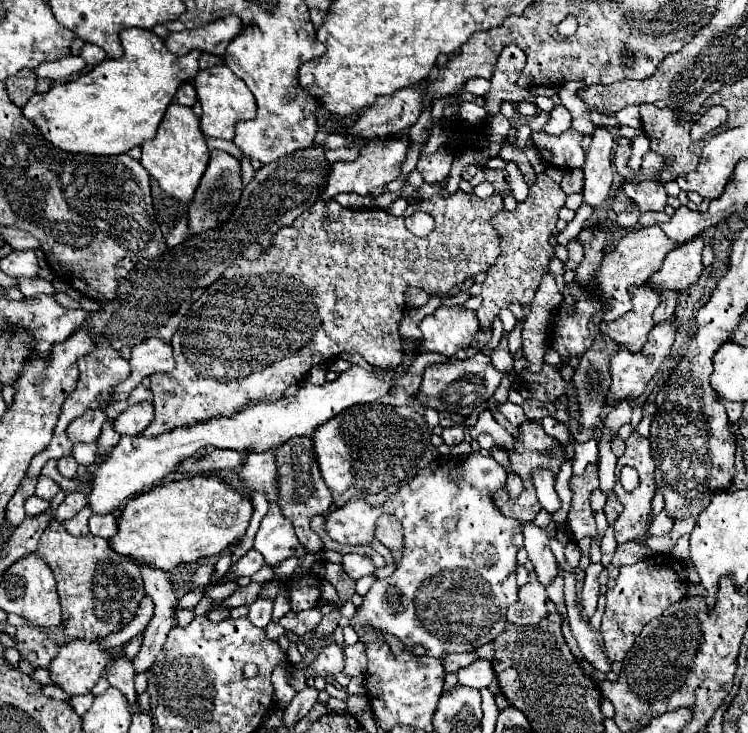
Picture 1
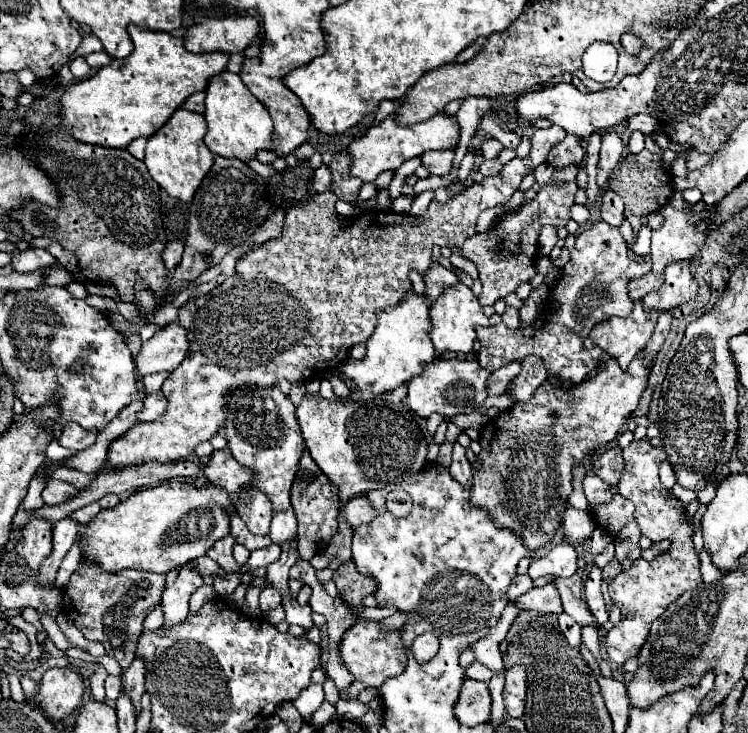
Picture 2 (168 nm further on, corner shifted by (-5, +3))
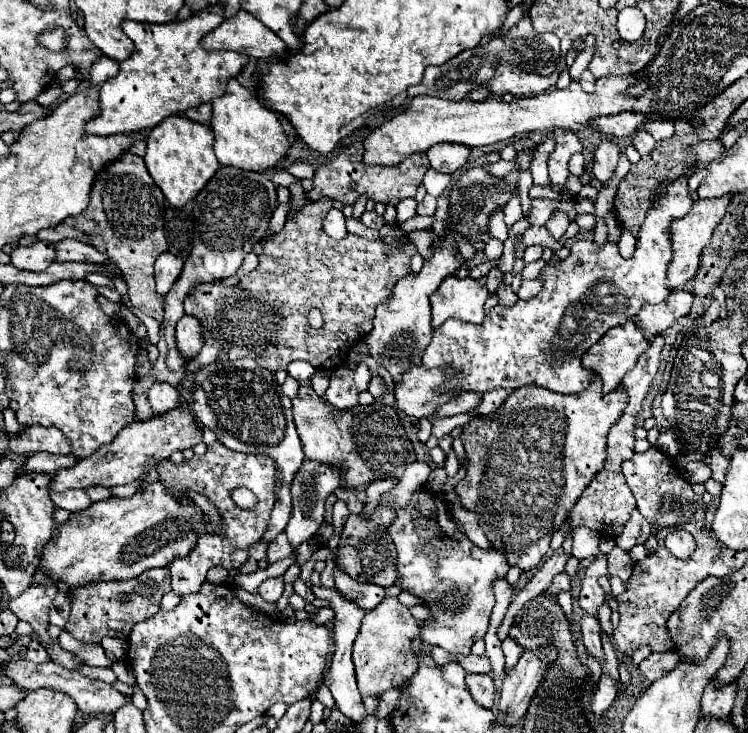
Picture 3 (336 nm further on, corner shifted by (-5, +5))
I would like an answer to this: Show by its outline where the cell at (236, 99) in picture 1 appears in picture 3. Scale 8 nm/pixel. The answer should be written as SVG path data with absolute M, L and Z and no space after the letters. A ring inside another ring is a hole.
M231 79L225 95L213 101L211 129L215 133L215 155L221 165L247 171L273 169L289 155L291 149L291 141L275 113L265 109L249 89L237 83L237 79Z

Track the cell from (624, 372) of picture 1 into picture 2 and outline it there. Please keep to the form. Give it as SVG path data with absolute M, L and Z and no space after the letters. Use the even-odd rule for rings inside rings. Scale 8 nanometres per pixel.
M643 351L627 371L609 357L589 381L571 389L545 381L529 401L489 419L481 431L483 451L479 459L483 467L473 473L471 503L485 507L495 525L519 531L527 549L545 547L563 521L567 497L573 489L573 463L585 461L587 453L619 435L625 417L637 409L649 375L651 367L643 363Z

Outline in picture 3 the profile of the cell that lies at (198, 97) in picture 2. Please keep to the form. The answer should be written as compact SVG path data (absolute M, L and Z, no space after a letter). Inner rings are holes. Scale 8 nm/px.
M203 103L199 107L191 107L185 111L185 117L195 121L195 123L203 123L203 125L209 125L211 121L211 103Z

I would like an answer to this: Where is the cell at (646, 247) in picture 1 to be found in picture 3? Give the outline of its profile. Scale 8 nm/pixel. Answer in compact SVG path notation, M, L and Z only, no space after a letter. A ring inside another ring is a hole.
M723 195L723 197L713 197L713 199L697 199L691 207L691 211L683 217L671 223L671 241L673 241L673 259L669 265L669 285L675 289L679 285L683 285L685 281L689 281L699 267L699 255L701 251L709 245L711 241L711 233L713 229L719 225L719 221L723 219L723 213L727 209L727 205L731 203L731 195Z

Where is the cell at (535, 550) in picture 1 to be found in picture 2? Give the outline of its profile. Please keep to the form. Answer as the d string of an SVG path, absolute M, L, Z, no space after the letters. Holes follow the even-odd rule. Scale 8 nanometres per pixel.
M578 573L569 578L555 577L553 585L561 595L565 613L569 613L579 625L599 625L583 601L583 579Z

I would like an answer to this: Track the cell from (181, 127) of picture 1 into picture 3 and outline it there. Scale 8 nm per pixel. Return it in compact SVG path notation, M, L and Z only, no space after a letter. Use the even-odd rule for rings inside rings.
M179 115L167 117L147 133L145 165L157 187L167 197L167 201L175 209L181 209L203 189L203 185L207 185L207 181L219 169L219 161L215 161L215 153L213 153L211 129L207 125L189 121L187 117L179 117Z

